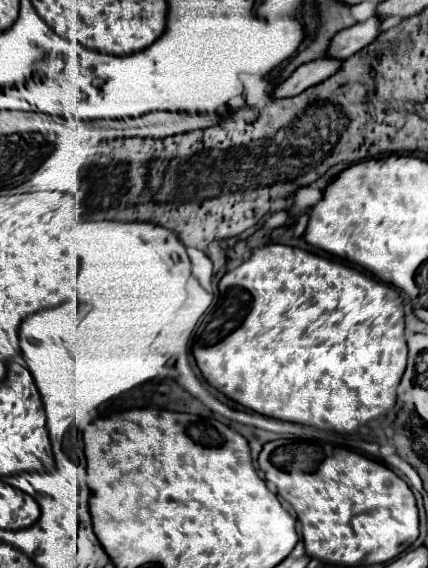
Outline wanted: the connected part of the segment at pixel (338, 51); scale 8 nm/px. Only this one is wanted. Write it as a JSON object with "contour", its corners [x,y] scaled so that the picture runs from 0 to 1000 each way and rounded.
{"contour":[[[869,28],[846,42],[827,42],[818,49],[794,53],[776,70],[771,81],[762,88],[766,102],[790,102],[790,106],[808,106],[822,95],[841,92],[850,81],[860,81],[869,70],[879,70],[879,63],[888,60],[888,42],[893,35]]]}

